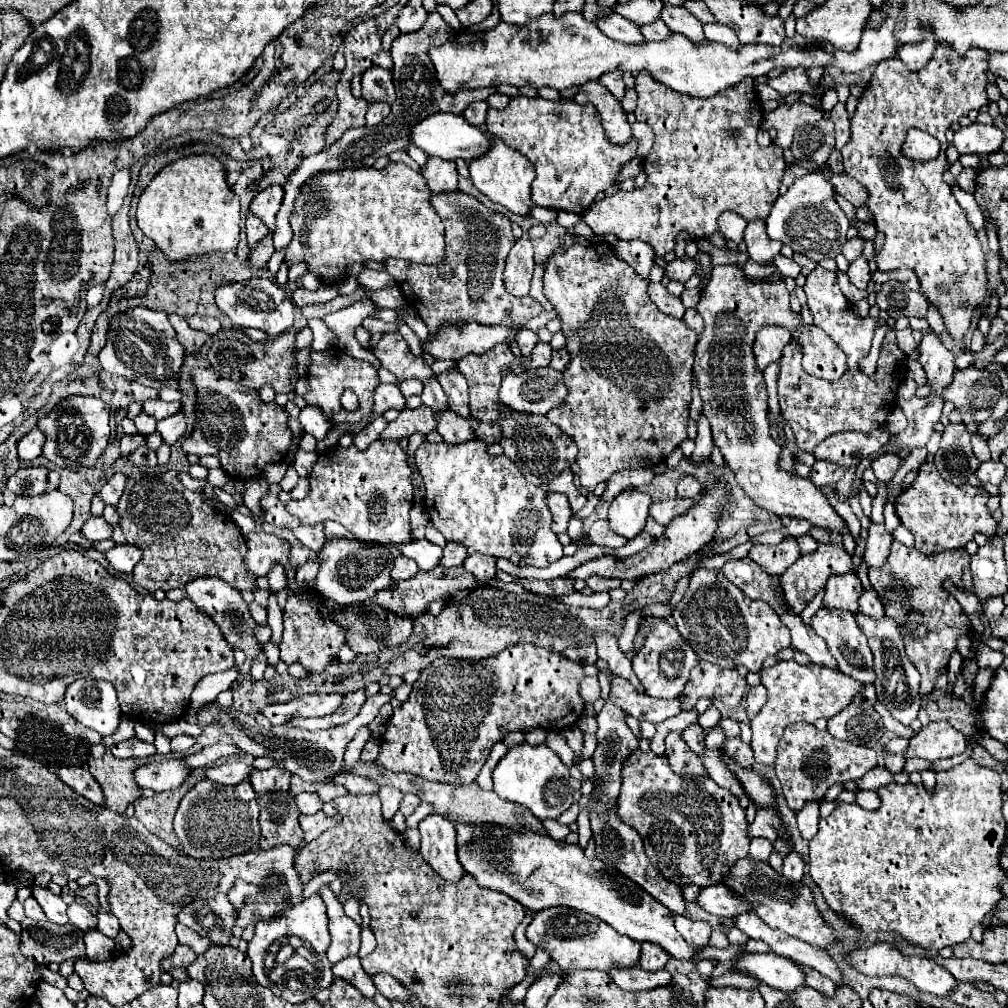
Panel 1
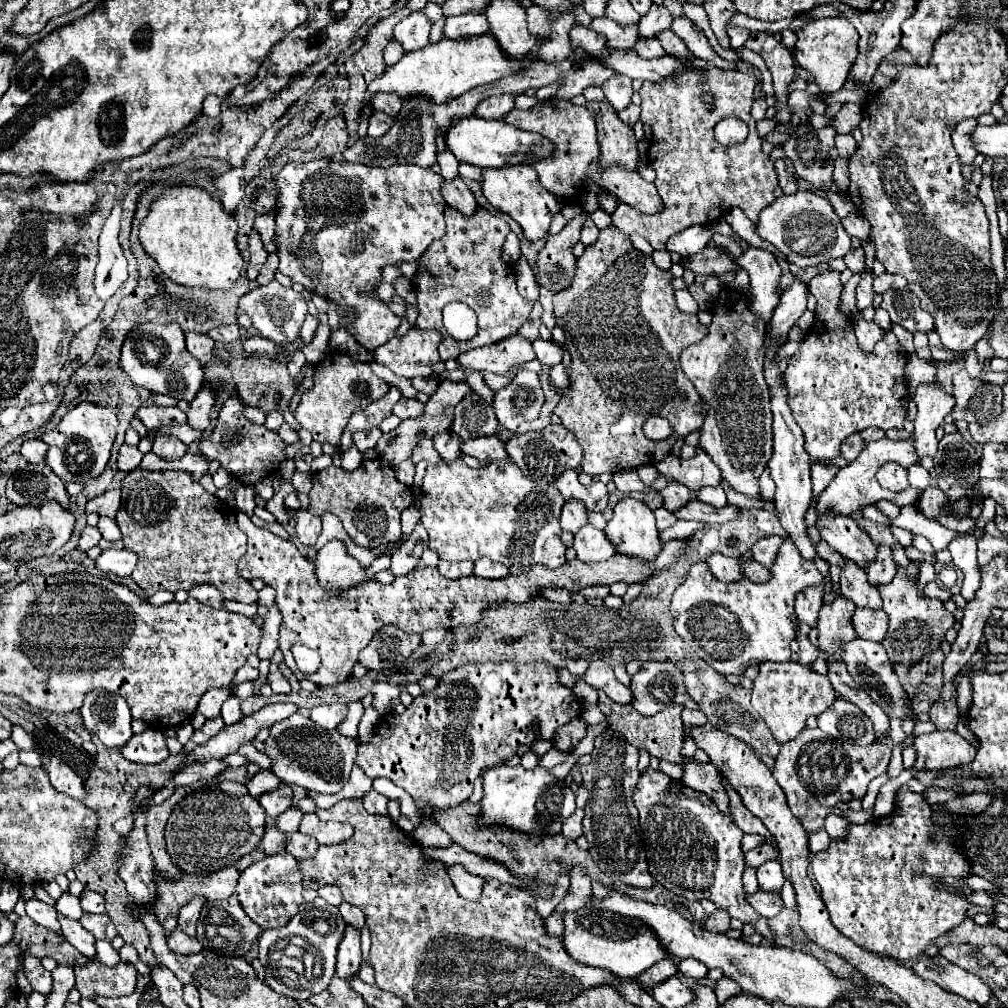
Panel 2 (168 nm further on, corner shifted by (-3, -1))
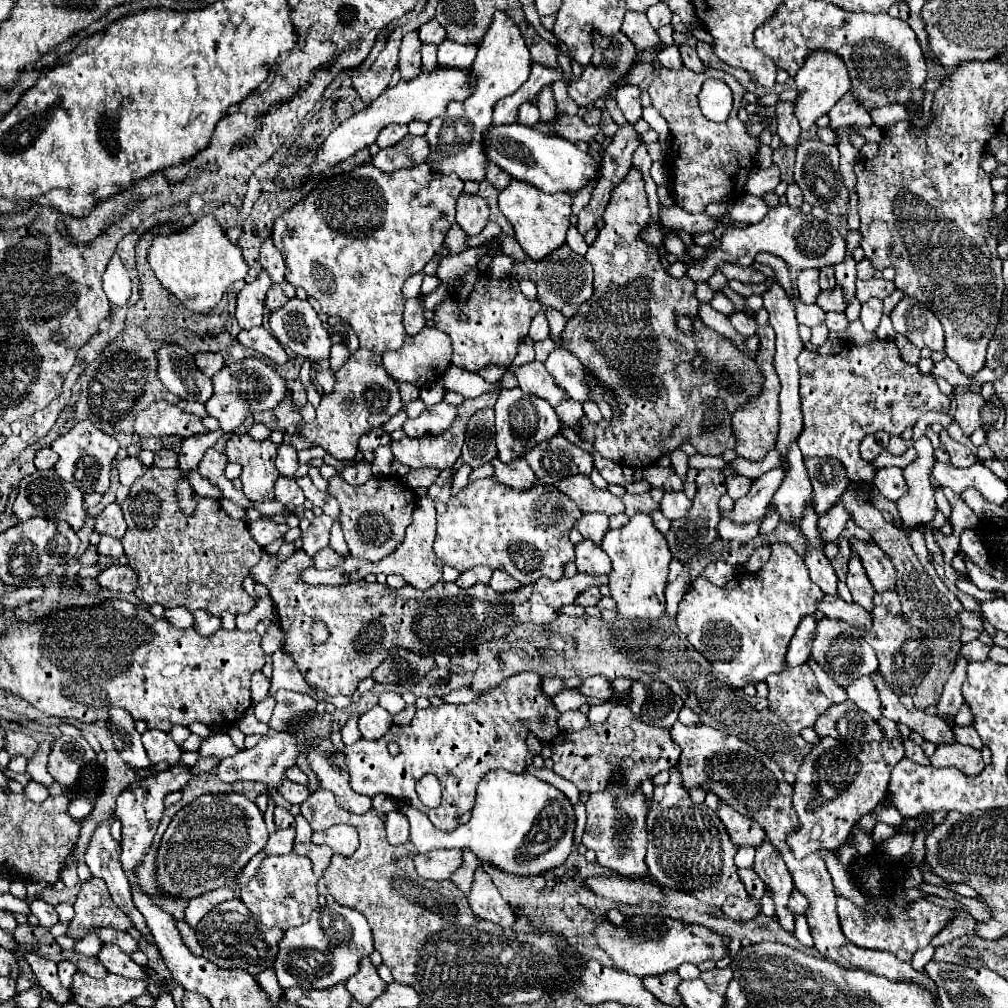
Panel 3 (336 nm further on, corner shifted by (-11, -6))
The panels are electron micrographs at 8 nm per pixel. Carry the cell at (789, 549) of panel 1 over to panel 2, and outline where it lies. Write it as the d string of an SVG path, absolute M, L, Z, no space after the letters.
M769 536L769 538L763 538L763 540L755 542L753 548L751 548L751 552L753 552L753 556L755 556L755 560L759 564L763 564L765 568L771 568L773 562L775 562L775 558L777 558L777 552L779 552L781 544L783 544L783 538Z

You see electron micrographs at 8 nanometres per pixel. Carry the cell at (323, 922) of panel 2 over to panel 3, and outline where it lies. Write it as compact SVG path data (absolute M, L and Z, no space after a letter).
M325 903L315 909L311 921L285 931L275 959L275 971L283 989L327 989L359 971L361 959L373 953L373 935L367 919L339 903Z

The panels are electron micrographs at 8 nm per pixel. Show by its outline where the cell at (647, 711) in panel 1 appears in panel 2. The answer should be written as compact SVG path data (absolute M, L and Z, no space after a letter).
M593 660L583 674L583 680L593 688L603 690L617 704L633 704L633 692L615 678L613 666L605 660Z

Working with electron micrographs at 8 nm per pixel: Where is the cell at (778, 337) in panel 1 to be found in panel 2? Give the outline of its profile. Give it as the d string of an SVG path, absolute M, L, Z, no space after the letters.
M795 280L781 296L777 308L773 310L773 318L771 324L767 326L767 334L773 340L781 340L783 336L789 336L789 330L801 318L805 308L807 308L807 284Z

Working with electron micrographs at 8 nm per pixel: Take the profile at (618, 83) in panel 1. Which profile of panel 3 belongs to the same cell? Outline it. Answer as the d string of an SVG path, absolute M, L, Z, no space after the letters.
M623 85L619 91L615 91L617 105L621 107L621 111L629 123L635 123L637 119L641 119L643 107L641 107L639 95L641 95L641 91L635 85Z

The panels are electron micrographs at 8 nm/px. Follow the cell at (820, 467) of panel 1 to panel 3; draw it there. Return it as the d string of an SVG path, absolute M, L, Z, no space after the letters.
M803 457L803 461L815 489L813 509L817 515L823 515L841 499L851 481L843 465L831 457Z

